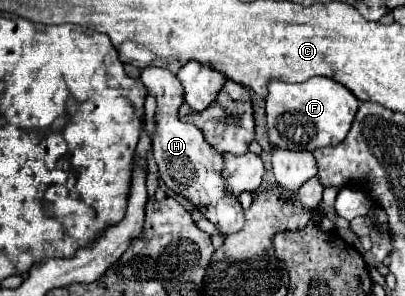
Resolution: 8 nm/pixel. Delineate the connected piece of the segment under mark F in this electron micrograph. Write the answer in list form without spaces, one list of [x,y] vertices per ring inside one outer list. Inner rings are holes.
[[[318,76],[302,84],[286,84],[280,80],[270,82],[266,96],[268,140],[274,148],[304,152],[314,152],[316,148],[324,146],[336,146],[346,138],[358,106],[358,98],[348,88],[330,78]]]

